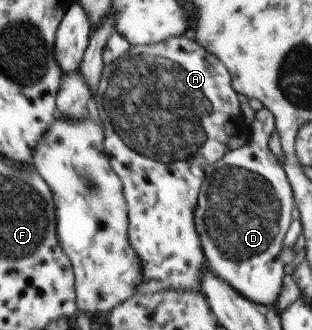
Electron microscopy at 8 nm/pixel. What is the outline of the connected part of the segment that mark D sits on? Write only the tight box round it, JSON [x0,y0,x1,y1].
[194,108,294,307]

